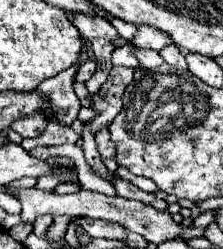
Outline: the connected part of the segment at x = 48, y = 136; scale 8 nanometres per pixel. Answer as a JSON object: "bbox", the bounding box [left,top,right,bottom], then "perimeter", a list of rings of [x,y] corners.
{"bbox":[21,116,80,150],"perimeter":[[[49,116],[49,124],[45,128],[45,132],[41,136],[35,138],[23,138],[21,146],[25,150],[31,150],[35,146],[59,146],[59,144],[75,144],[80,138],[74,130],[65,126],[61,120],[57,120],[55,116]]]}

